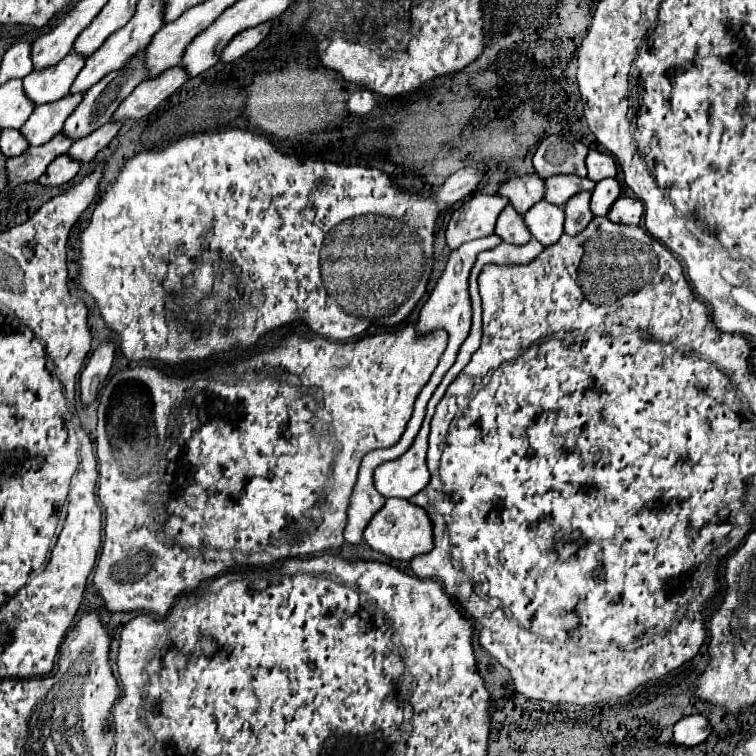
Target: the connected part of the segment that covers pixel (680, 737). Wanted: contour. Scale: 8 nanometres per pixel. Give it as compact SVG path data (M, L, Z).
M701 714L685 716L675 724L675 742L683 746L697 746L705 742L705 738L711 734L709 720Z

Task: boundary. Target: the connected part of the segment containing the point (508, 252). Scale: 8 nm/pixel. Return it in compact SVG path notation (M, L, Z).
M531 240L525 246L513 246L513 244L503 242L491 250L481 252L477 256L477 262L475 262L471 276L469 276L469 294L471 294L473 308L477 308L481 304L479 294L477 294L477 276L483 270L483 266L487 266L487 264L529 264L541 250L543 250L541 244Z

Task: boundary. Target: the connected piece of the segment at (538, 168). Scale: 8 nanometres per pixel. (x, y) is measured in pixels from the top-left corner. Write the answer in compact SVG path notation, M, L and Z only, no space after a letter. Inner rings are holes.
M549 136L539 144L537 154L533 156L533 166L535 166L535 172L543 180L555 174L575 174L575 176L585 178L587 152L589 148L577 142L575 138Z

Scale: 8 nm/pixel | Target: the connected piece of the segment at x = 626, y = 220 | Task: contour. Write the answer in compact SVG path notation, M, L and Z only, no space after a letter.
M619 198L611 206L607 218L617 222L617 224L637 226L639 220L641 220L641 214L643 214L643 204L639 200L635 200L635 198Z

